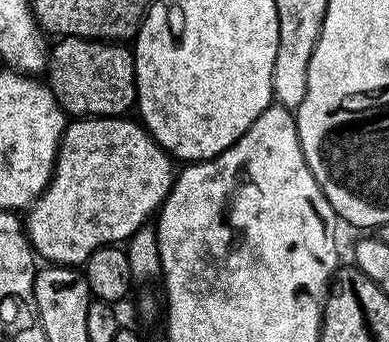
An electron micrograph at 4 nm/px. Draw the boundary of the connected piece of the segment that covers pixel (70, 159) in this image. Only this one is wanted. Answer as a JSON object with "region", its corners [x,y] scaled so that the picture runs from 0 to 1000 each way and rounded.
{"region":[[[206,342],[177,357],[154,406],[144,497],[134,503],[123,550],[69,620],[72,640],[67,629],[67,673],[85,734],[126,772],[195,787],[224,769],[254,722],[316,713],[409,620],[452,526],[455,503],[447,488],[442,500],[442,485],[432,444],[396,415],[347,345]]]}

